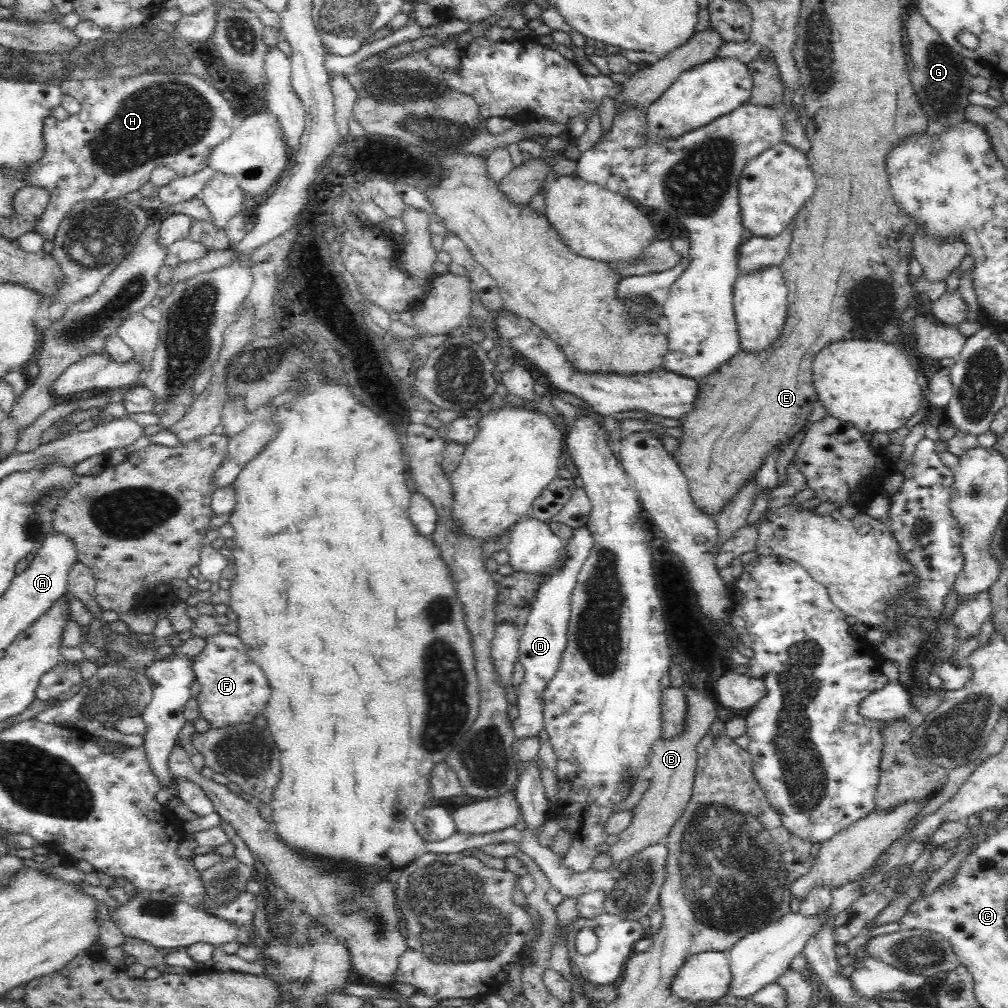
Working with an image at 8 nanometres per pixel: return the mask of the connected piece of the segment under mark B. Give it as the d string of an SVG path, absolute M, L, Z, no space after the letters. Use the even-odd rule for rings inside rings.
M682 685L684 700L686 702L686 720L678 736L674 738L658 738L646 759L646 769L650 785L634 808L633 822L629 828L619 834L618 842L608 852L612 863L606 871L613 871L619 864L636 856L638 852L664 842L670 829L683 814L690 801L693 790L695 770L697 766L697 746L704 738L710 725L717 717L720 705L716 700L710 700L710 696L694 688L693 686Z

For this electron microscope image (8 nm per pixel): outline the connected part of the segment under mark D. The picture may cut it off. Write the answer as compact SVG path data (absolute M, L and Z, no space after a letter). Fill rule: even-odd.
M587 526L571 528L571 537L562 546L566 561L558 574L552 576L540 587L536 588L536 598L532 604L532 610L526 618L526 624L521 629L519 648L516 660L524 668L522 683L517 687L516 698L518 700L519 716L513 720L513 729L516 738L530 738L538 736L545 728L543 721L543 705L541 696L546 690L547 682L554 678L559 669L562 653L567 647L567 634L571 615L571 594L578 582L578 574L583 562L590 554L595 540Z

